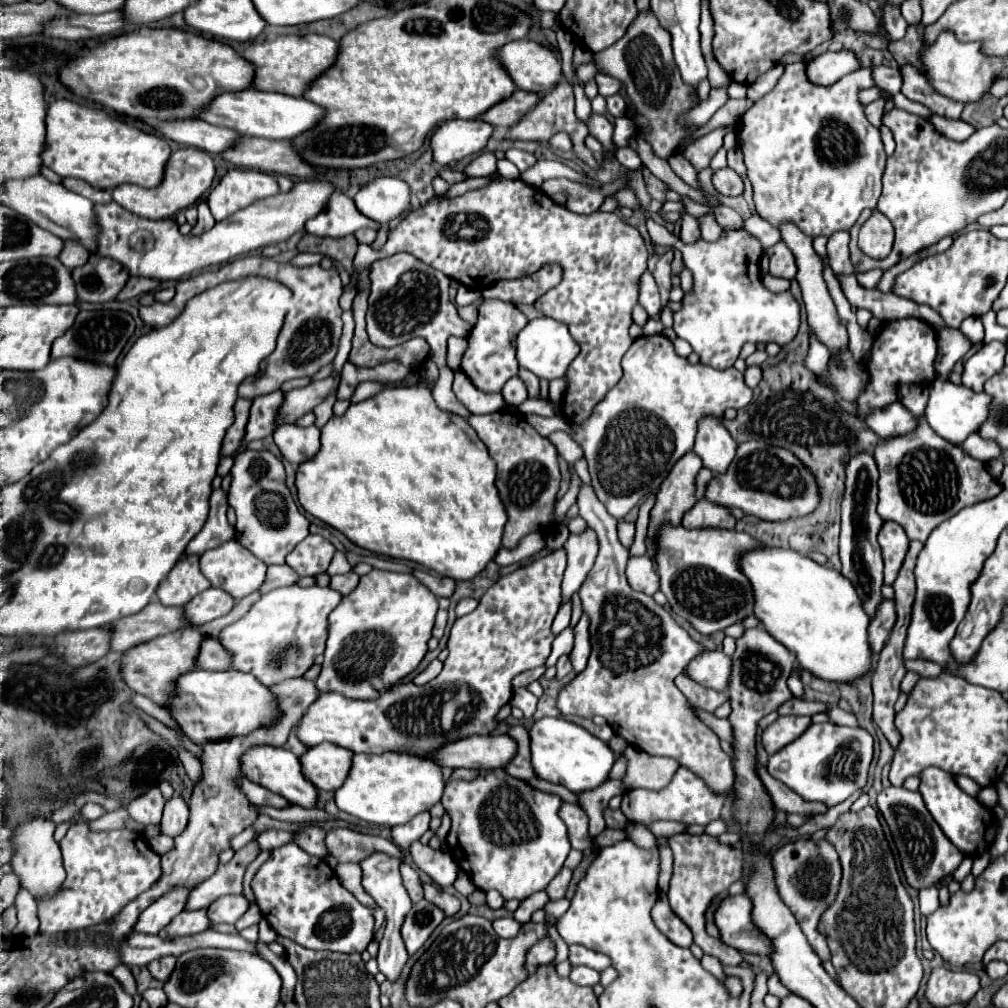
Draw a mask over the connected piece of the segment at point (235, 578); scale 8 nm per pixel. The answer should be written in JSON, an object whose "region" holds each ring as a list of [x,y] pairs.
{"region":[[[236,540],[204,552],[200,570],[214,588],[226,590],[236,600],[256,592],[266,578],[266,564]]]}

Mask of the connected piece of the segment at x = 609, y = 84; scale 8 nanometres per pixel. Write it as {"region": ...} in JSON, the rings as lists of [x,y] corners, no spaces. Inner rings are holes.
{"region":[[[600,74],[596,76],[596,82],[598,82],[598,88],[600,88],[600,96],[612,96],[618,92],[620,88],[620,80],[612,78],[612,76],[606,76],[606,74]]]}

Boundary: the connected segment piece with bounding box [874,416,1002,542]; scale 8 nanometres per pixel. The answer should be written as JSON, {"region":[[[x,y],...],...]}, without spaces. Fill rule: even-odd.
{"region":[[[920,416],[920,426],[912,434],[880,440],[874,450],[878,464],[878,514],[882,520],[898,522],[910,540],[926,542],[930,532],[966,506],[990,500],[1000,494],[1000,482],[990,476],[984,462],[972,458],[962,448],[944,442]]]}

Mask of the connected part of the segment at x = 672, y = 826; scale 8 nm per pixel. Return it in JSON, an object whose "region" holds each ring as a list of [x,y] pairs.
{"region":[[[650,822],[646,824],[646,828],[654,834],[654,836],[674,836],[674,834],[680,834],[684,832],[684,824],[678,824],[678,822]]]}

